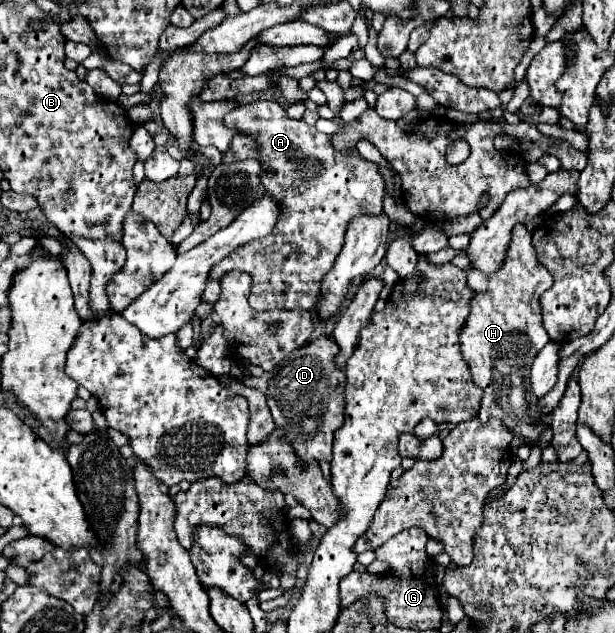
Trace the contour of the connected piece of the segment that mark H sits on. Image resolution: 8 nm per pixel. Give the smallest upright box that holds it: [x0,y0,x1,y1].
[461,224,553,446]

